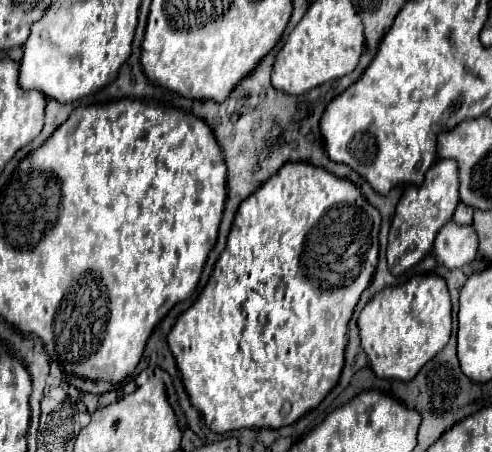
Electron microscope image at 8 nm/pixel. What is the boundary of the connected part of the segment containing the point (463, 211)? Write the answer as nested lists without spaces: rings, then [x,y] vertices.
[[[458,204],[456,212],[454,212],[454,218],[452,218],[456,224],[472,224],[472,208],[466,206],[466,204]]]

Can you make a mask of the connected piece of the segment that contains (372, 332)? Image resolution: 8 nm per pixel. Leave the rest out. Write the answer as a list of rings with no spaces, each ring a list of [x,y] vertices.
[[[426,274],[414,276],[404,286],[384,288],[358,314],[358,330],[360,346],[378,378],[412,380],[450,338],[452,302],[446,280],[436,274]]]

